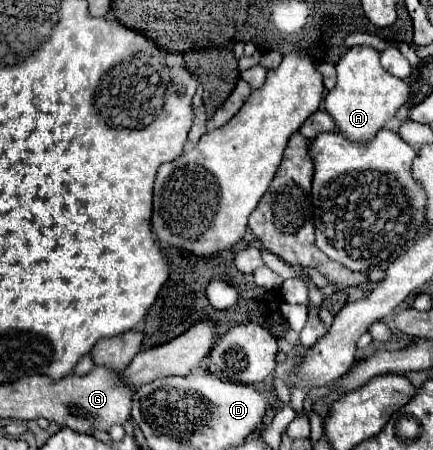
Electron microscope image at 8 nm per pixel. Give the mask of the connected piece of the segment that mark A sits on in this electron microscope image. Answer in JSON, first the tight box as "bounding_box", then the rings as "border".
{"bounding_box":[324,46,408,144],"border":[[[354,46],[350,48],[340,62],[336,64],[338,82],[326,94],[324,106],[326,112],[334,118],[336,130],[346,136],[354,144],[368,144],[382,130],[382,126],[392,120],[398,108],[408,100],[408,84],[392,74],[388,74],[380,66],[378,50],[370,46]]]}

